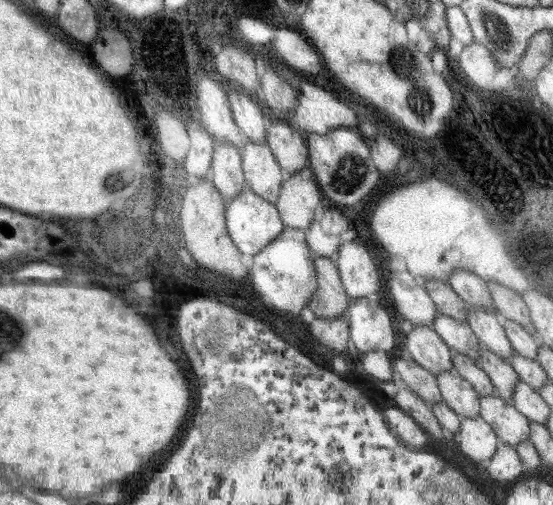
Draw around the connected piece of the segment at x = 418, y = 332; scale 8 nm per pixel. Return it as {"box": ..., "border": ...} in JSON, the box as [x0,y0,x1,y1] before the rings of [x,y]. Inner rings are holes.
{"box":[406,326,453,375],"border":[[[414,326],[406,335],[406,354],[434,375],[453,369],[453,353],[432,326]]]}

